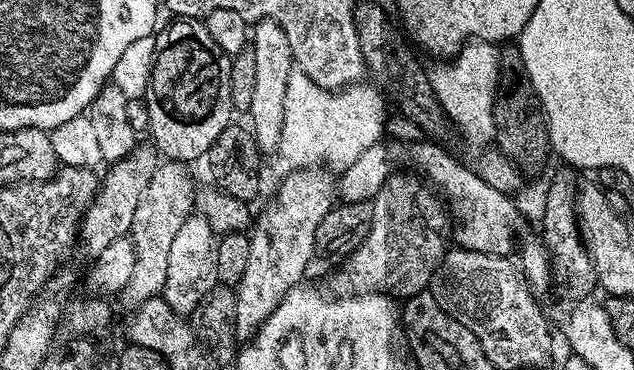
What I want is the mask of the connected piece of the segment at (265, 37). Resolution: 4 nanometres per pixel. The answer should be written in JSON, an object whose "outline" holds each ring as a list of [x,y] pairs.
{"outline":[[[258,20],[250,34],[250,46],[256,62],[255,88],[252,94],[250,109],[247,117],[251,119],[250,128],[253,132],[254,141],[260,152],[276,152],[280,146],[282,125],[283,125],[283,100],[286,97],[287,81],[293,74],[293,62],[290,46],[287,42],[287,35],[281,26],[273,20]]]}

